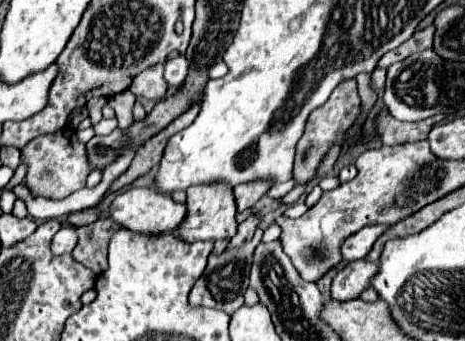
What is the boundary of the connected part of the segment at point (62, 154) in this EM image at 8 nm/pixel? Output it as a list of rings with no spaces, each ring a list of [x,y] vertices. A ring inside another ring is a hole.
[[[70,127],[54,135],[36,137],[22,151],[22,159],[28,163],[26,185],[32,189],[32,193],[44,195],[48,199],[64,199],[70,193],[82,189],[86,185],[86,177],[94,171],[94,165],[90,165],[86,157],[86,145],[76,139],[76,131]]]

